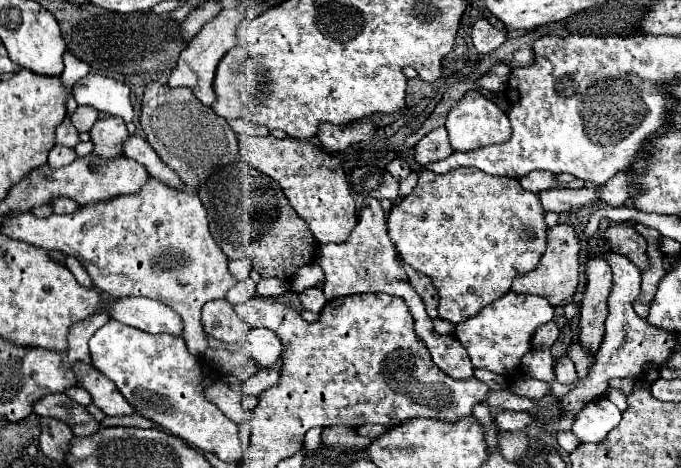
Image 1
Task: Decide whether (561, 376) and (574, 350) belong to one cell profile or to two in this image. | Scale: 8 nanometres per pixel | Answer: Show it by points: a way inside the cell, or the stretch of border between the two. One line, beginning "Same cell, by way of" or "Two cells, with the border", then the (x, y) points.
Two cells, with the border (567, 355), (574, 361), (575, 368), (579, 376), (579, 380)

